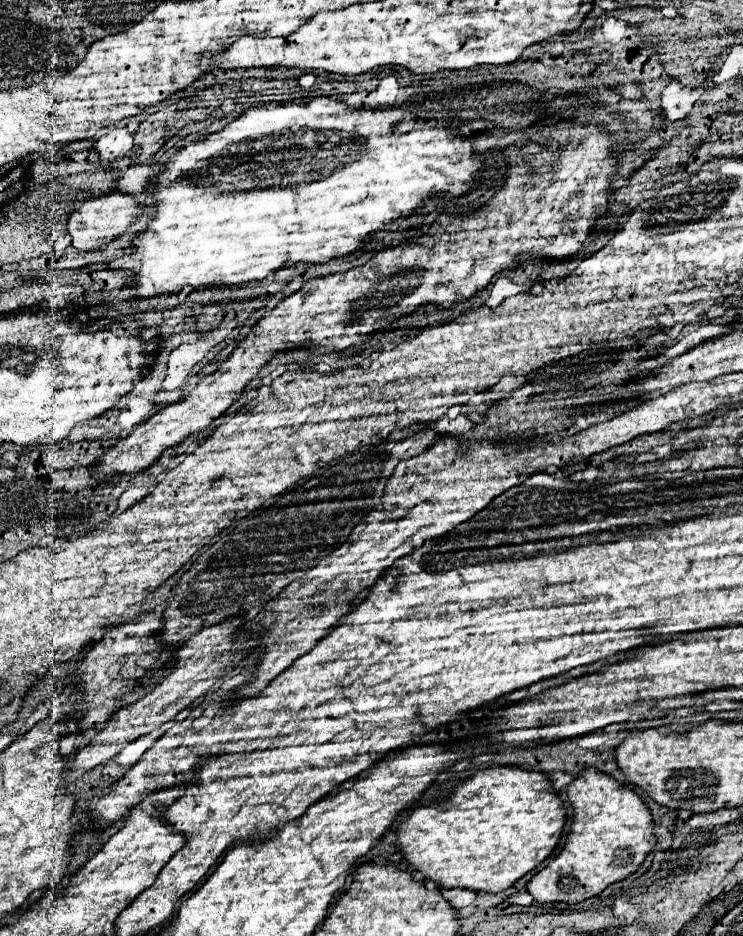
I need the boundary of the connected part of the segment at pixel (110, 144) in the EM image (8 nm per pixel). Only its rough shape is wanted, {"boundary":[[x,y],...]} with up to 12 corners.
{"boundary":[[115,128],[95,142],[101,162],[117,160],[133,146],[127,128]]}

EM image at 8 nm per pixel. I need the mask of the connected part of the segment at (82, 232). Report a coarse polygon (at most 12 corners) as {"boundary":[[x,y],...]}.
{"boundary":[[127,194],[89,198],[67,218],[77,250],[97,250],[141,214]]}

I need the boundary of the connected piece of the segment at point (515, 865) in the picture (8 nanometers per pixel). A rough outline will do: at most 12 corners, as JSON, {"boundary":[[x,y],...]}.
{"boundary":[[495,766],[397,828],[439,888],[503,892],[557,846],[543,772]]}

